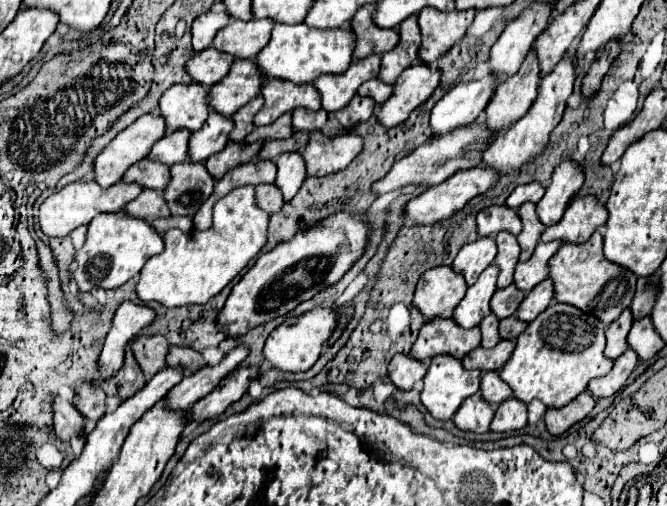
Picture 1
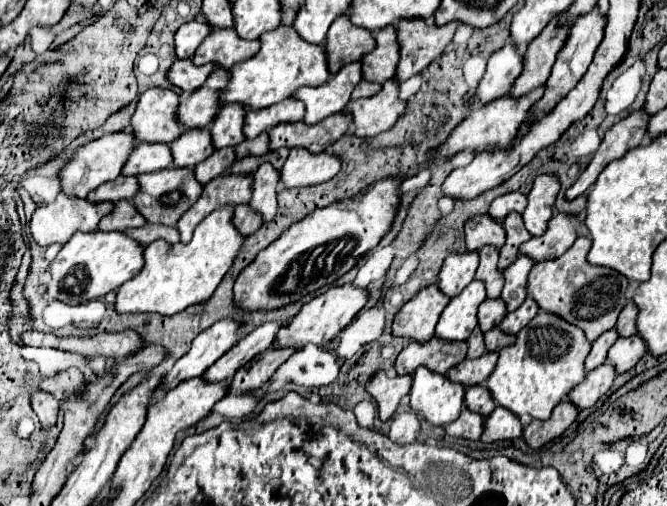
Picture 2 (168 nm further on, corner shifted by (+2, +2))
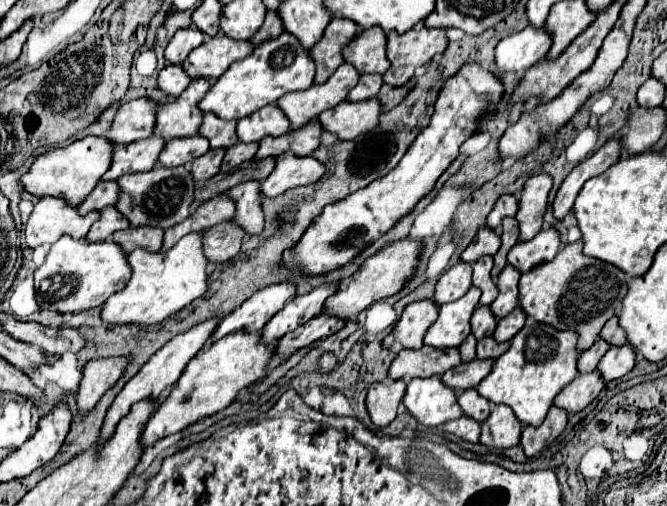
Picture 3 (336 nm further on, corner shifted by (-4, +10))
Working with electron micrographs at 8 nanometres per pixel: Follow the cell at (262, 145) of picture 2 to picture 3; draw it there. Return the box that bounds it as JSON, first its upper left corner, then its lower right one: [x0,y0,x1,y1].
[220,143,258,171]

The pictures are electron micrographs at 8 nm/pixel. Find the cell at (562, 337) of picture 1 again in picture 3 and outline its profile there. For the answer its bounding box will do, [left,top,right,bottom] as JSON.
[478,321,578,425]

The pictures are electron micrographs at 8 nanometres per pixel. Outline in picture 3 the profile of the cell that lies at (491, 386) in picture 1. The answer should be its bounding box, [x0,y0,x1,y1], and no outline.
[458,389,492,423]

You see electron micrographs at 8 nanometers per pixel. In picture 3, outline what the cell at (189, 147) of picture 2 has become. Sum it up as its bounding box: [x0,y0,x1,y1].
[160,135,210,167]

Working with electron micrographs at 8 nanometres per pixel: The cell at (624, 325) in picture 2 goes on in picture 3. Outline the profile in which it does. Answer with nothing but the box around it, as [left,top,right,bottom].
[600,315,626,345]

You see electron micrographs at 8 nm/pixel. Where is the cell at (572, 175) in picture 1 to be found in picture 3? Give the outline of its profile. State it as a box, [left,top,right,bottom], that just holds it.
[516,173,552,241]

